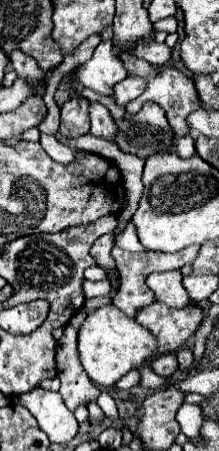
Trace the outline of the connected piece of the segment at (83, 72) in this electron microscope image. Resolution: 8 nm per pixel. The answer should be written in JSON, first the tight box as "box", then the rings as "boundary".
{"box":[79,40,127,96],"boundary":[[[103,40],[95,48],[93,58],[81,64],[79,68],[79,84],[105,96],[111,96],[113,86],[121,82],[125,76],[127,76],[127,70],[121,58],[115,54],[111,40]]]}

